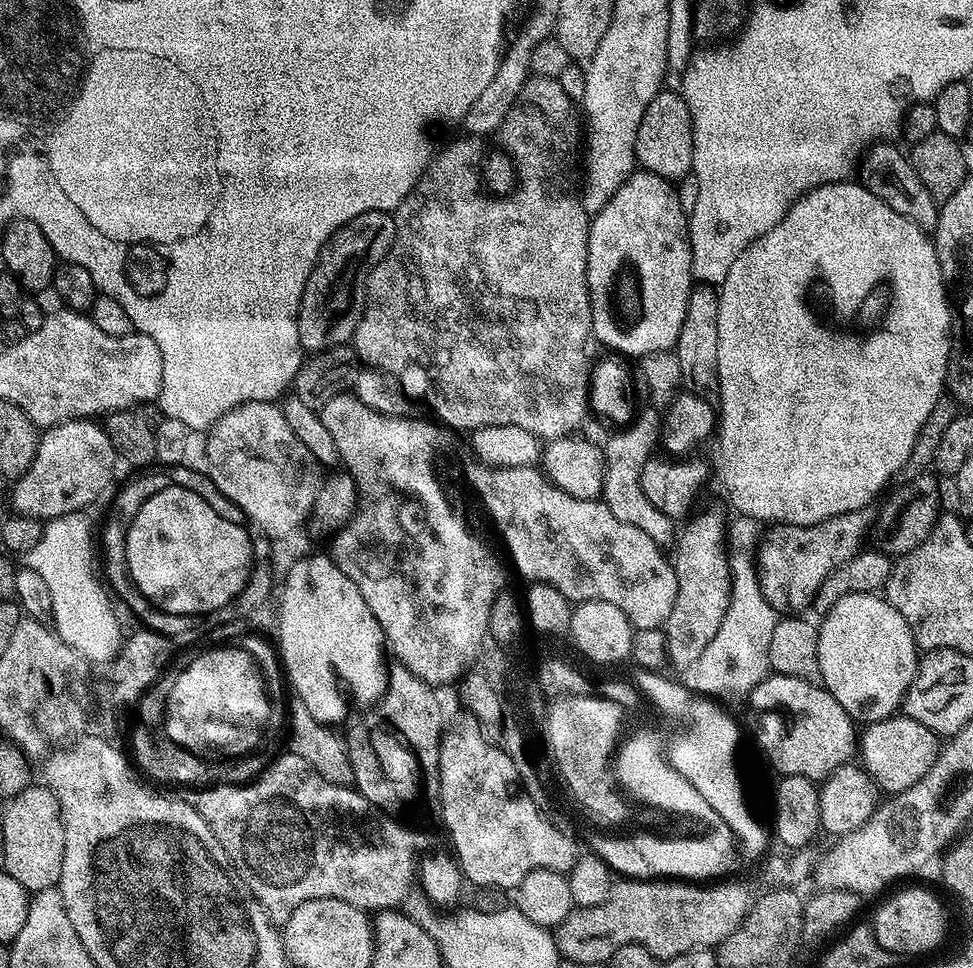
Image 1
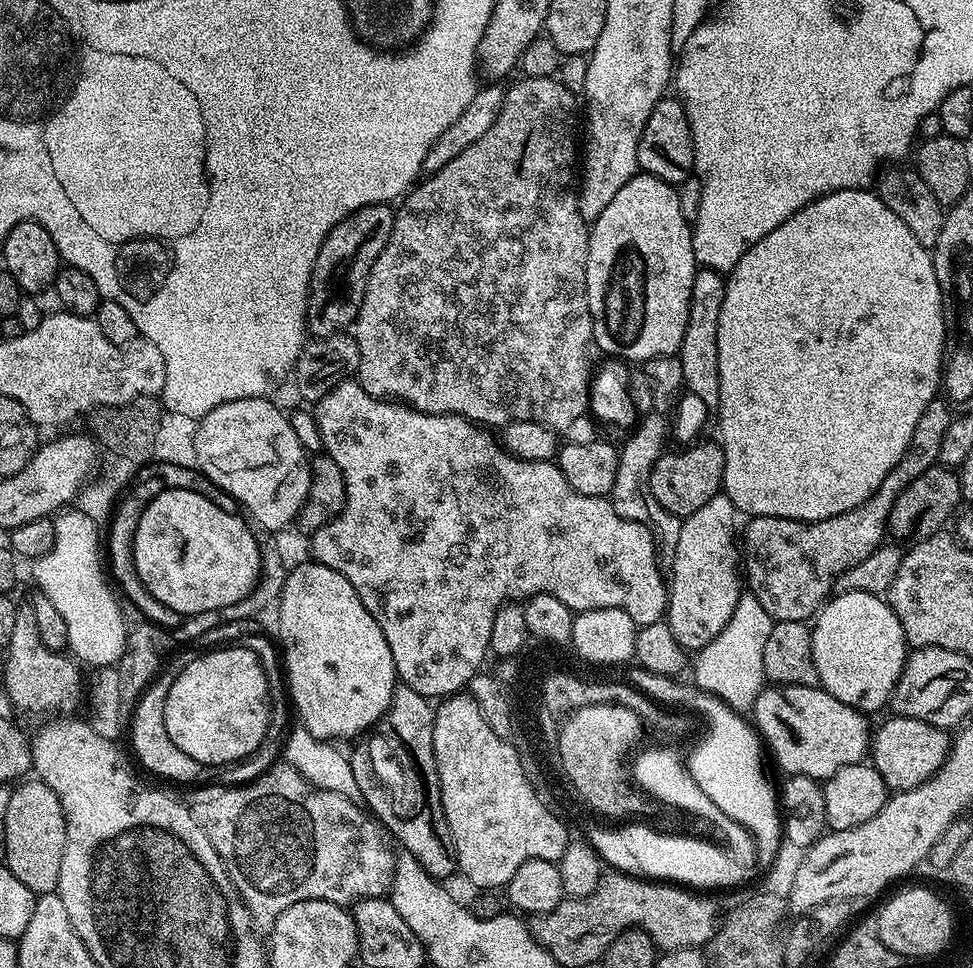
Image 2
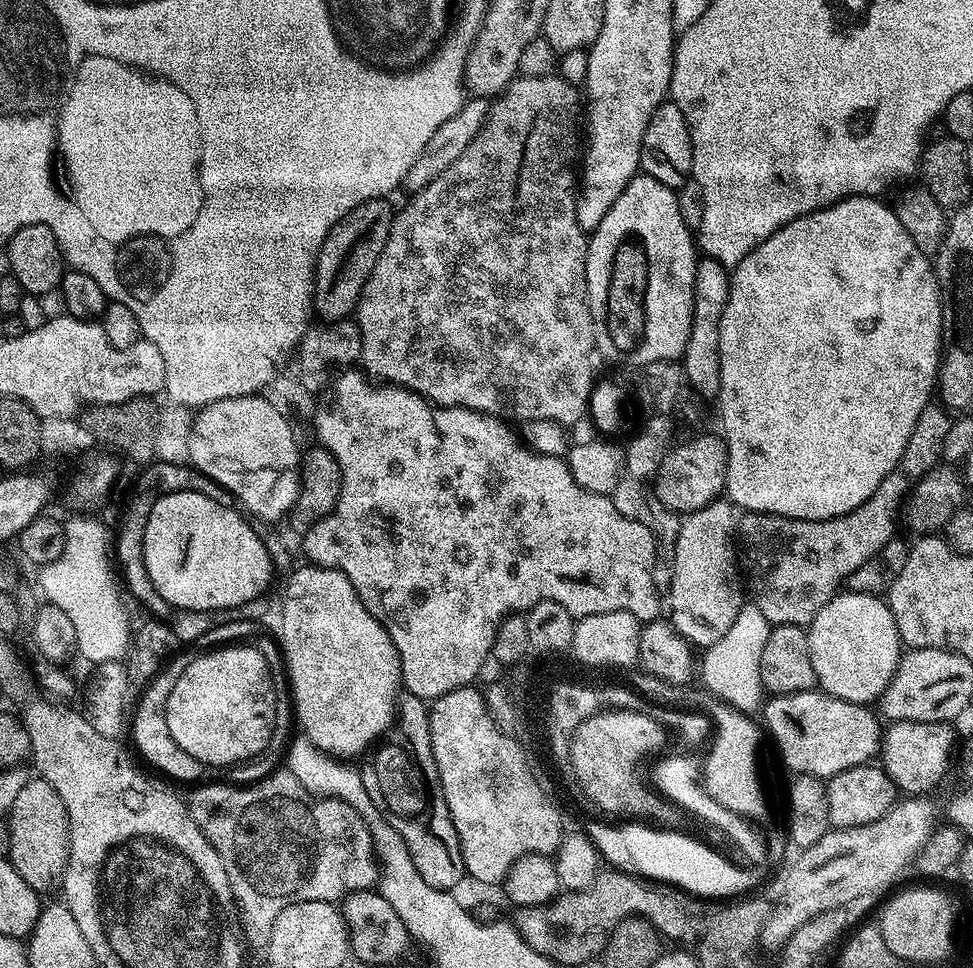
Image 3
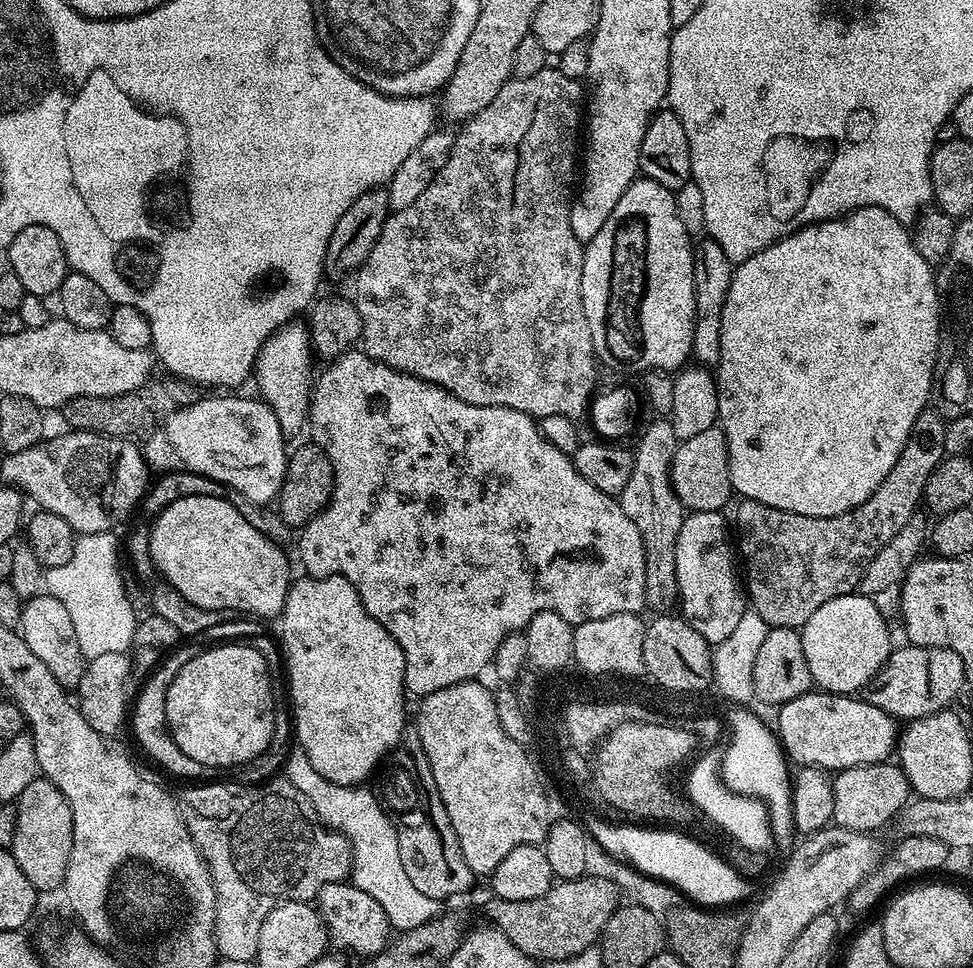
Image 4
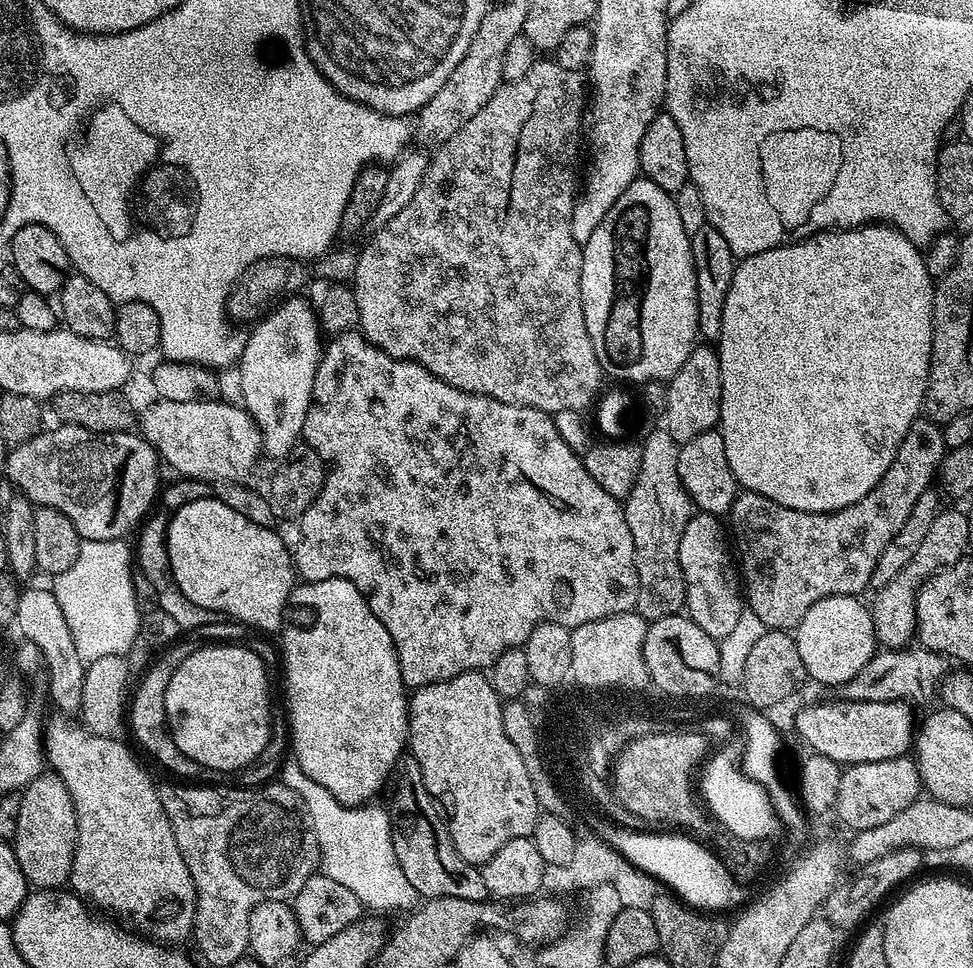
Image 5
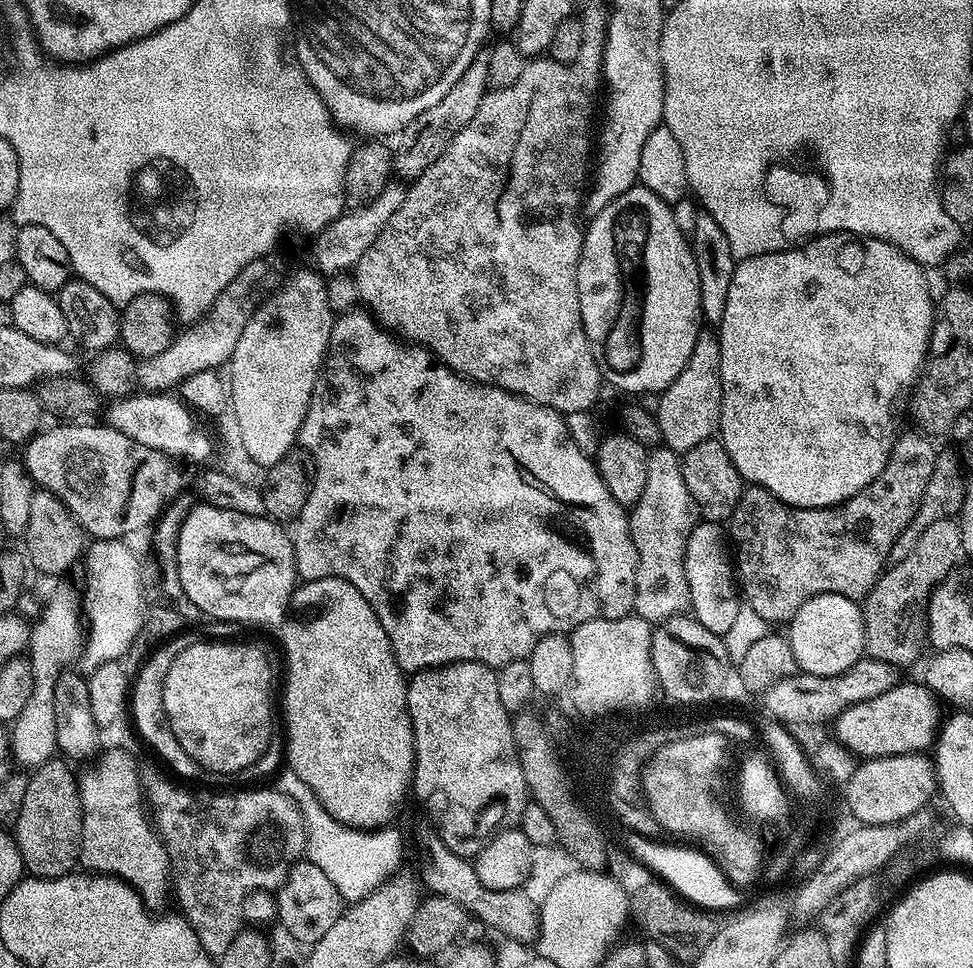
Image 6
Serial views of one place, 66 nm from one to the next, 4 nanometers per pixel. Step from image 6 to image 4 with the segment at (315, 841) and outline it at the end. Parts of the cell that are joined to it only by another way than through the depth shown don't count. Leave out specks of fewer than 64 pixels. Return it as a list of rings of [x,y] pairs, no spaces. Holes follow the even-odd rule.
[[[299,750],[287,753],[282,772],[291,784],[298,786],[298,790],[308,796],[309,802],[316,805],[317,818],[332,831],[340,832],[347,838],[352,846],[354,865],[350,873],[351,883],[358,890],[366,890],[366,894],[370,894],[370,898],[374,898],[374,902],[378,902],[378,906],[386,910],[386,918],[397,933],[414,930],[441,915],[441,901],[426,898],[426,894],[418,891],[414,882],[410,882],[406,875],[392,817],[384,811],[380,805],[380,797],[373,789],[371,792],[368,786],[347,788],[322,778],[322,774],[318,774],[318,770],[310,766],[310,758],[306,758],[306,754]]]

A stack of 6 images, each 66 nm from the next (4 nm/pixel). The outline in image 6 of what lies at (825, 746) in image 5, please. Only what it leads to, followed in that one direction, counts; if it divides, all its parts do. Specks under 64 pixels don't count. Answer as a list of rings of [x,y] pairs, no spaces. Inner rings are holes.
[[[919,682],[911,683],[895,684],[886,694],[870,698],[870,702],[858,702],[858,706],[842,710],[834,720],[835,739],[857,758],[923,753],[931,749],[942,723],[941,705],[930,689]]]

